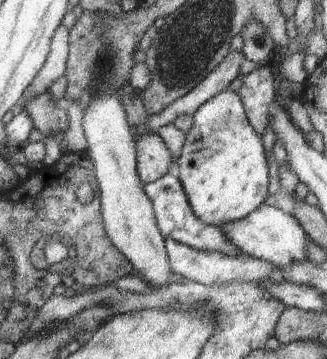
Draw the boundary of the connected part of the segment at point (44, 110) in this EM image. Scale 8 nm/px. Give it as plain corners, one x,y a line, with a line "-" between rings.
48,92
35,96
29,100
29,104
25,104
24,110
33,118
35,130
42,137
51,138
53,134
64,134
67,130
67,114
65,107
57,106

